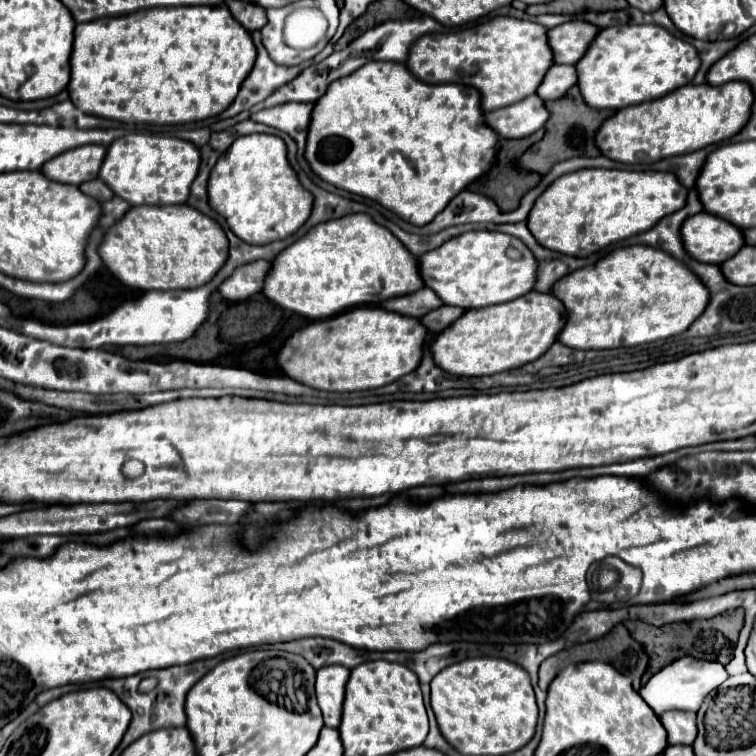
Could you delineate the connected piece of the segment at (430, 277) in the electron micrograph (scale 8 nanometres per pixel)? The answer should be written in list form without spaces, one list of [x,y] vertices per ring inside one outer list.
[[[473,230],[447,240],[443,246],[419,258],[425,286],[449,306],[483,308],[503,304],[529,294],[537,282],[537,258],[515,236],[489,230]]]

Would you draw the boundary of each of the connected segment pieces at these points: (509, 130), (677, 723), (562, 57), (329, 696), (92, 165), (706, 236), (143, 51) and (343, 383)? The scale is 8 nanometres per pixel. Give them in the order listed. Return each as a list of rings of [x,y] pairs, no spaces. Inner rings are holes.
[[[533,94],[521,102],[515,102],[507,108],[493,110],[485,114],[487,124],[495,128],[503,138],[525,138],[545,126],[549,112],[545,102]]]
[[[667,710],[659,718],[669,734],[669,744],[693,744],[697,736],[695,712]]]
[[[571,20],[561,26],[549,30],[549,42],[555,54],[557,64],[577,64],[587,48],[591,46],[593,38],[597,36],[599,28],[591,22]]]
[[[325,666],[317,670],[317,702],[323,710],[325,726],[339,728],[341,710],[345,700],[345,684],[349,680],[349,670],[345,666]]]
[[[79,146],[79,150],[71,150],[71,154],[55,158],[55,162],[47,162],[41,172],[55,182],[79,186],[99,176],[105,152],[107,146]]]
[[[699,212],[687,218],[681,228],[681,236],[687,252],[707,264],[723,264],[745,244],[743,228],[737,228],[709,212]]]
[[[225,4],[149,8],[125,16],[99,18],[77,24],[71,54],[71,102],[85,114],[119,120],[125,124],[185,124],[221,114],[237,98],[243,80],[253,70],[257,50],[251,32],[245,30]]]
[[[362,305],[323,322],[297,330],[281,348],[277,360],[297,382],[329,392],[371,390],[391,384],[419,368],[427,328],[411,316],[379,306]]]

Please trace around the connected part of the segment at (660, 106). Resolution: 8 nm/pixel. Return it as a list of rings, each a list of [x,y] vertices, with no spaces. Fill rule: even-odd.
[[[747,82],[683,86],[663,98],[619,110],[599,128],[597,146],[607,158],[623,164],[651,164],[669,156],[689,154],[739,134],[751,118],[753,100],[755,96]]]

